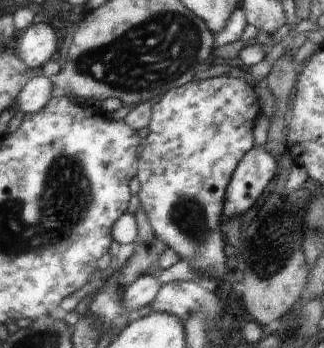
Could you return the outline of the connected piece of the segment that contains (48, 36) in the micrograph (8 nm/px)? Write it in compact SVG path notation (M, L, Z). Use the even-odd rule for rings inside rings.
M39 22L28 27L18 39L18 45L18 56L26 66L31 66L33 70L40 70L41 65L47 63L57 51L57 37L49 25Z

